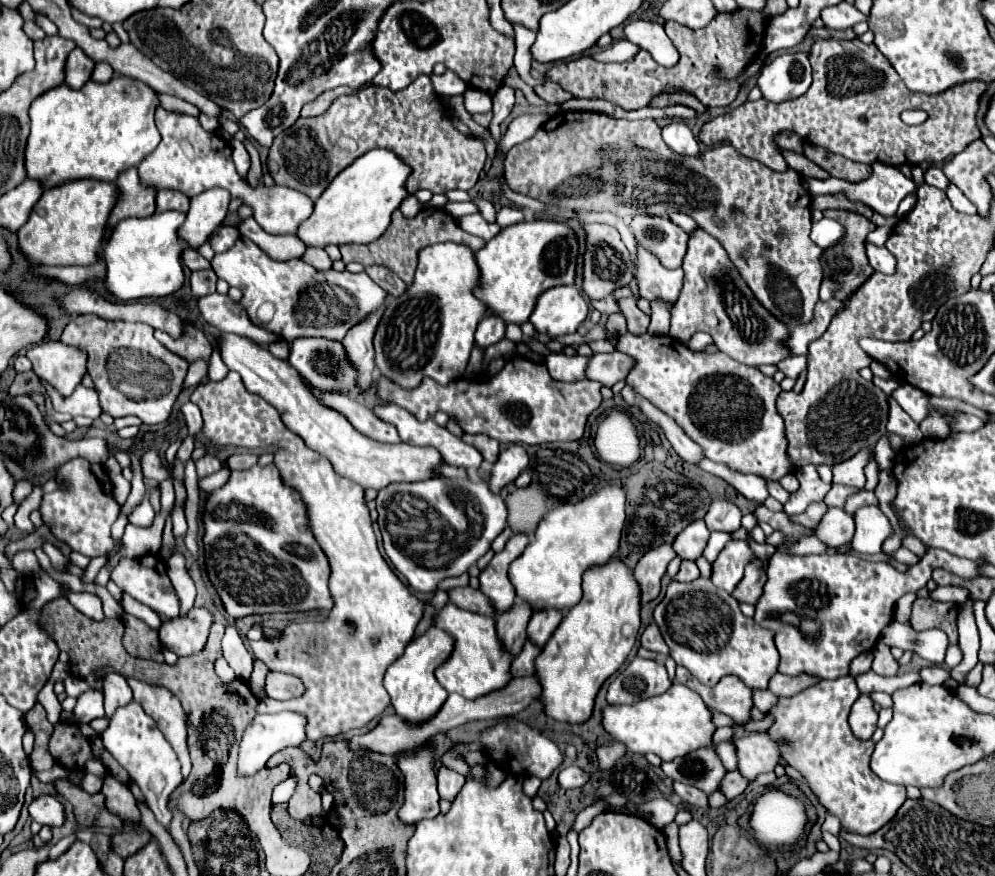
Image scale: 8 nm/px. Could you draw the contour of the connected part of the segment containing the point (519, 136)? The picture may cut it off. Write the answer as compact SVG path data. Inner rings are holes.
M547 114L522 115L514 119L498 143L498 152L506 154L514 145L533 137L537 129L549 119Z

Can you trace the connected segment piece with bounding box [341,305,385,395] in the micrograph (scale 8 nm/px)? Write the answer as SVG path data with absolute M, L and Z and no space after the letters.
M385 305L381 309L377 309L375 313L371 313L365 321L357 323L353 327L353 331L349 331L345 335L345 339L341 341L345 347L345 355L349 359L349 363L353 363L353 369L357 371L357 393L365 393L371 387L371 373L375 369L373 365L373 333L375 327L381 319L381 311L385 309Z

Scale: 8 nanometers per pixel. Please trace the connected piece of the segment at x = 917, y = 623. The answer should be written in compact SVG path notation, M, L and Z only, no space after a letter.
M917 597L913 603L913 613L911 613L911 623L913 629L917 631L927 631L927 629L941 629L949 637L949 645L957 645L957 611L953 609L951 603L935 601L931 597L923 599Z

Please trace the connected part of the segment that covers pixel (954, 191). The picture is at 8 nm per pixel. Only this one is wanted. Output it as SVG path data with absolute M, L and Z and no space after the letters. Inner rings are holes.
M952 183L948 186L946 190L946 195L949 198L951 205L954 209L959 212L966 214L976 214L977 208L971 201L969 201L962 191Z

